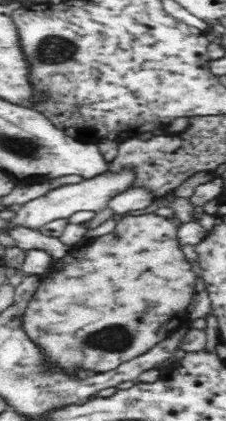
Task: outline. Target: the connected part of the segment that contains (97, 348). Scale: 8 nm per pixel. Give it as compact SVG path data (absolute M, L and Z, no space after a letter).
M146 213L146 215L136 215L136 217L123 215L117 218L116 226L113 233L102 235L98 239L94 239L90 245L85 246L71 246L66 257L62 257L62 267L60 271L56 271L50 277L44 277L40 281L40 286L33 296L29 299L26 311L22 317L22 327L30 339L38 348L40 352L46 354L46 366L56 366L68 374L74 374L74 365L78 365L80 369L91 369L96 373L107 372L116 369L125 361L134 359L143 353L146 353L152 346L160 343L164 338L169 336L174 330L182 327L188 323L188 305L194 297L194 286L196 285L196 277L192 270L192 265L186 260L182 253L182 248L179 242L178 224L175 221L170 221L170 218L160 217L154 213Z

